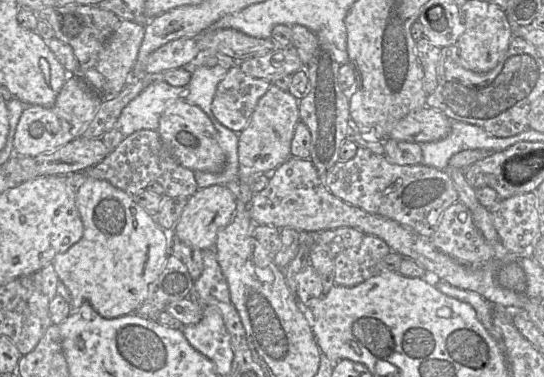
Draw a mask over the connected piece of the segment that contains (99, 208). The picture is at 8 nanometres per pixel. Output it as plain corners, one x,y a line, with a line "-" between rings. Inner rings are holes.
87,177
77,190
76,205
84,226
83,236
79,242
70,247
66,252
57,254
52,261
52,265
59,280
68,288
71,294
72,312
78,312
82,304
84,302
88,302
92,309
99,316
105,319
114,319
136,313
137,309
148,297
149,286
154,281
156,281
156,279
163,270
168,256
171,254
171,240
169,232
162,229
157,224
155,219
145,209
143,209
134,201
133,196
131,194
114,187
111,183
109,183
106,180

